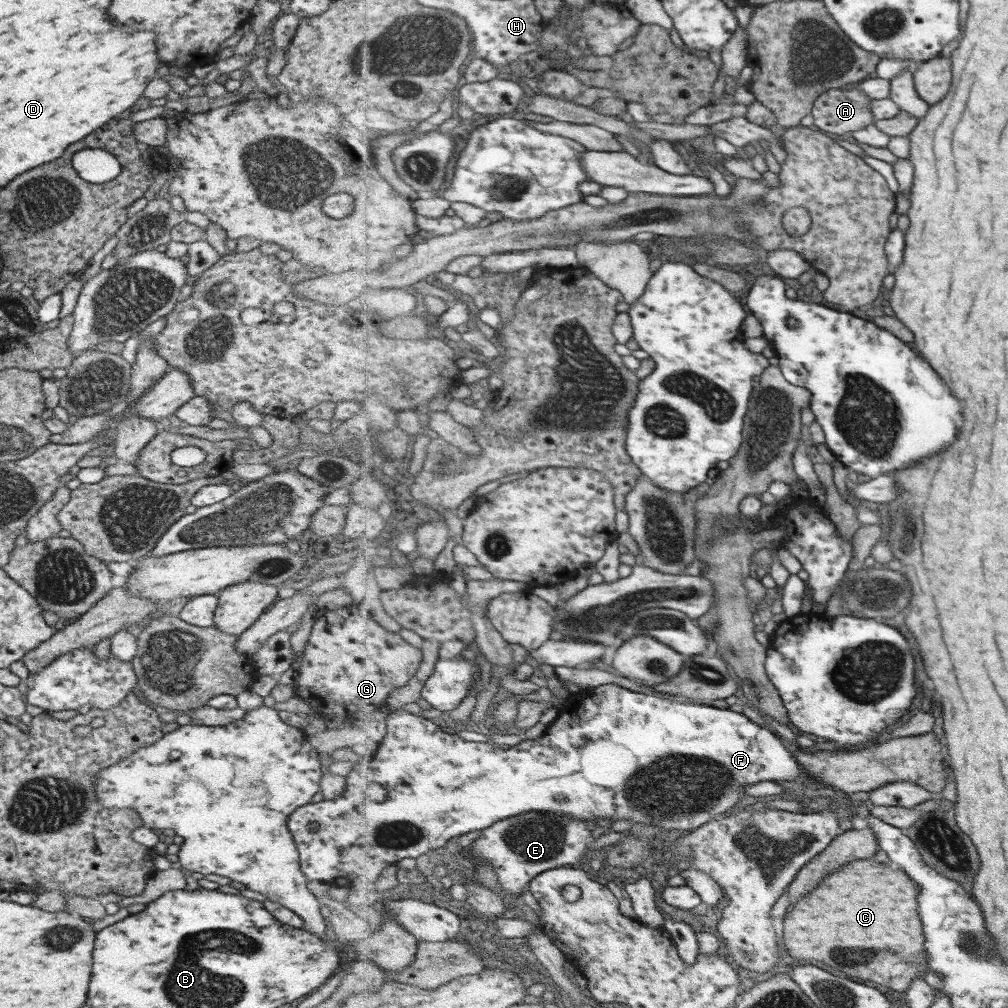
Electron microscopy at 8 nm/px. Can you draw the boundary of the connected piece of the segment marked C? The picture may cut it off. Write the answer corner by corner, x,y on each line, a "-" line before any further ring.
862,859
834,872
810,896
804,896
794,912
786,916
786,940
792,958
810,960
810,964
826,964
838,976
854,976
854,980
874,980
896,991
906,992
914,979
930,968
930,952
926,952
926,934
920,912
920,886
904,872
872,859

